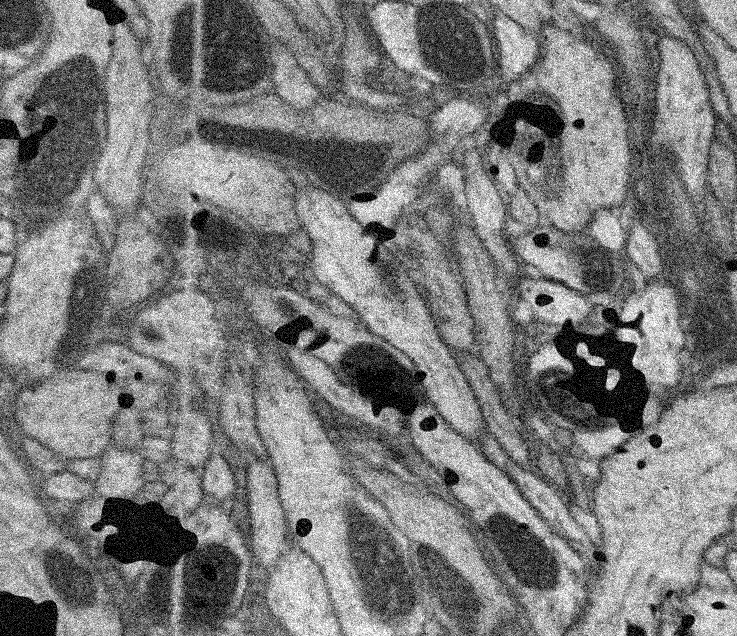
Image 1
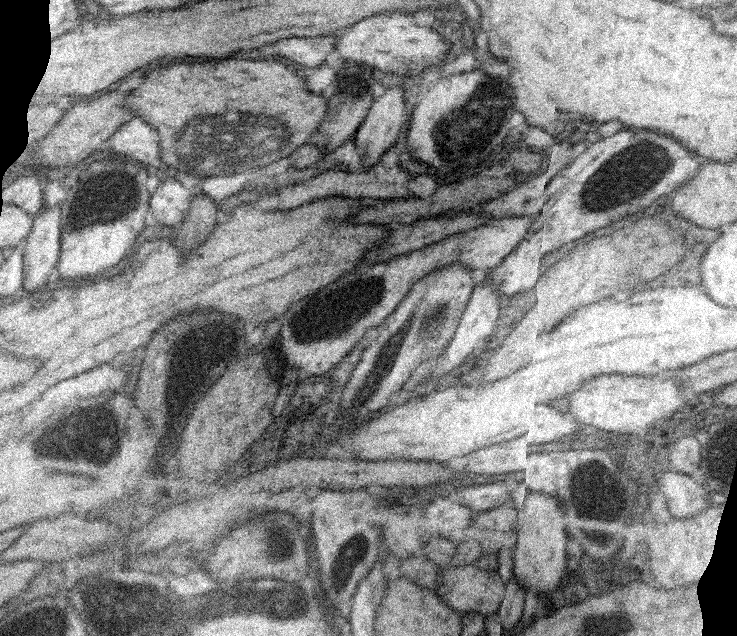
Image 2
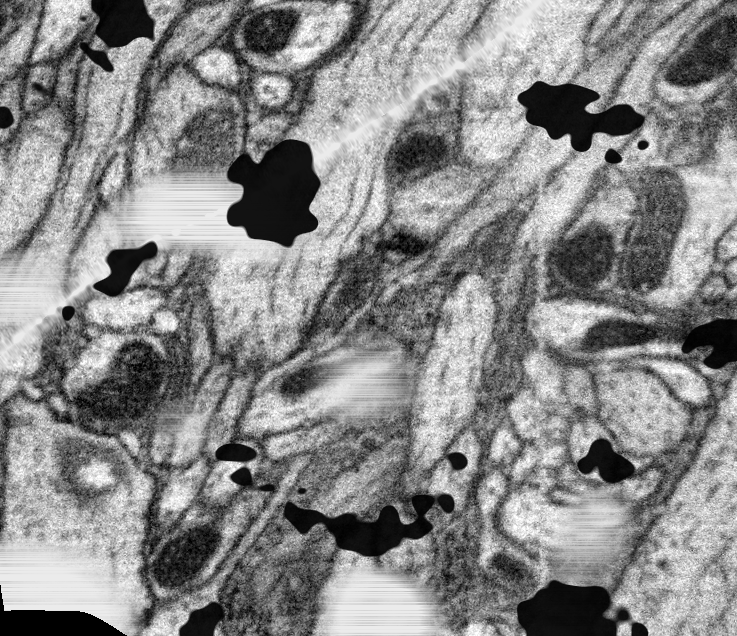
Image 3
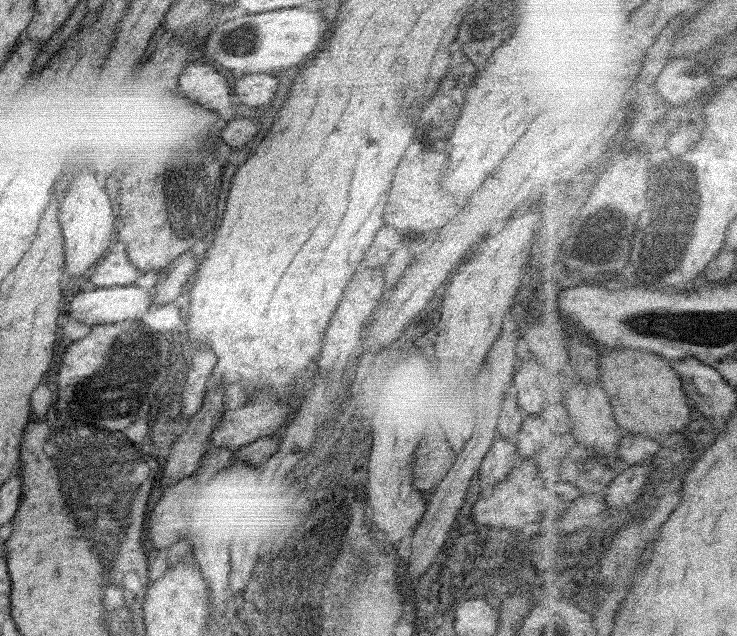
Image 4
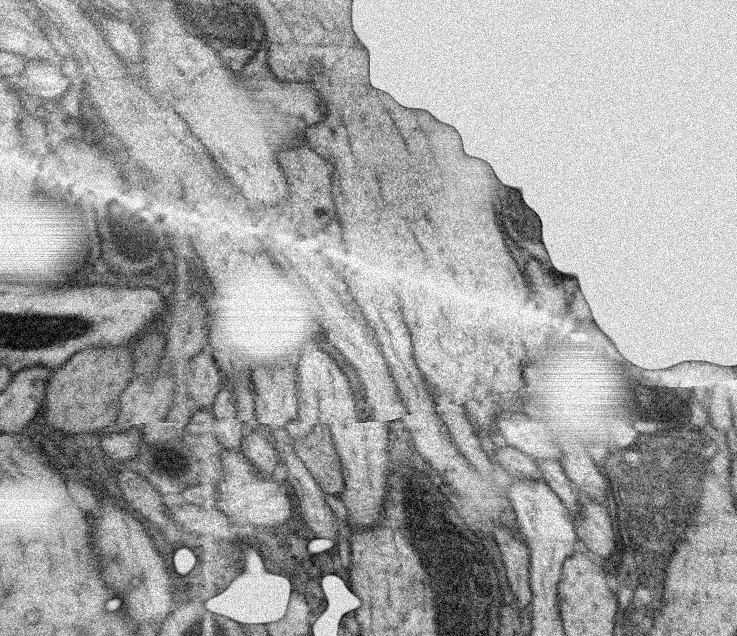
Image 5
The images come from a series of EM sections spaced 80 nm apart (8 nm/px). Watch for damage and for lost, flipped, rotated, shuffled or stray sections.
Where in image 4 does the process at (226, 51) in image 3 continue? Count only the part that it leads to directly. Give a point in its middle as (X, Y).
(198, 83)

